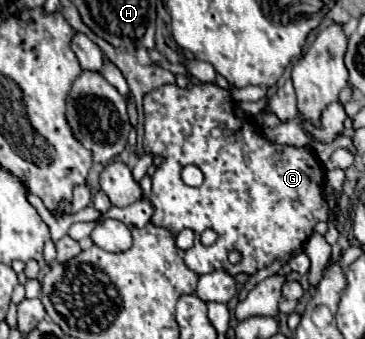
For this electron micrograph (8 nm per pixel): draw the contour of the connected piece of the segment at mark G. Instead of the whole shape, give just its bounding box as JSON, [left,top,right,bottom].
[145,83,329,275]

